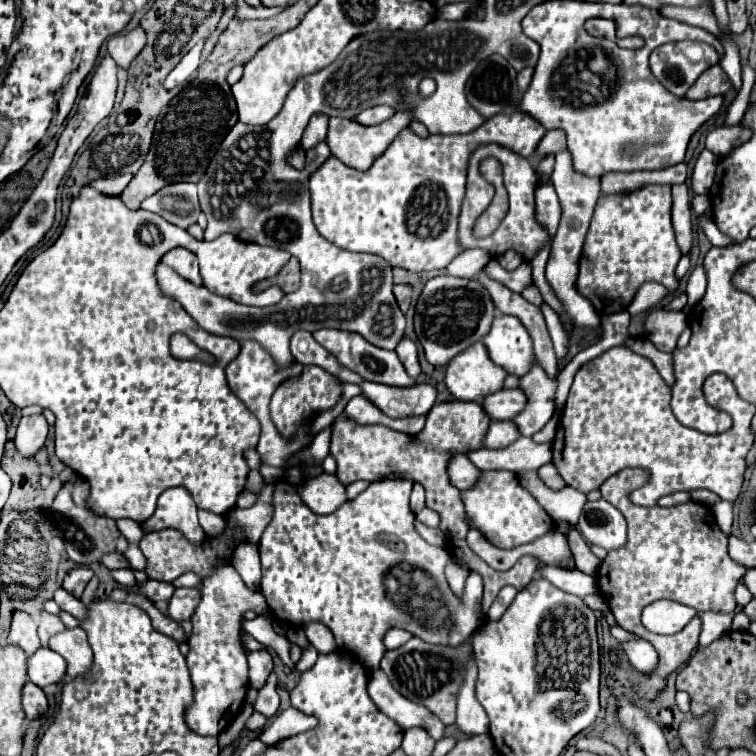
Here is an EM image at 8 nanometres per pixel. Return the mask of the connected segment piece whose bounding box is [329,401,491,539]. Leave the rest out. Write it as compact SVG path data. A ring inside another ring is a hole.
M445 401L435 403L427 413L427 423L419 435L403 435L391 431L385 425L359 425L345 415L337 417L331 425L331 447L329 453L337 461L337 477L343 485L357 479L379 481L379 479L411 479L421 483L427 491L427 507L441 515L441 531L449 539L465 539L469 527L463 521L463 501L457 499L457 489L449 481L449 461L453 455L467 455L473 449L483 447L487 427L491 419L479 403L471 401Z

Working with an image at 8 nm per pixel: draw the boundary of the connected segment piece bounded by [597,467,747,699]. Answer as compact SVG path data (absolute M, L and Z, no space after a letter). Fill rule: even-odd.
M623 469L619 475L611 475L601 485L601 495L613 507L617 507L629 525L629 539L621 549L609 551L605 561L597 571L597 585L601 587L605 599L611 605L611 611L617 624L624 630L635 633L657 649L659 667L647 677L647 681L637 687L637 693L645 699L655 699L659 691L665 687L665 677L675 671L679 665L687 663L691 653L697 647L697 639L701 633L701 617L703 611L721 611L733 613L735 603L735 585L743 579L745 571L741 565L733 563L727 555L727 535L719 529L713 511L695 501L677 505L677 507L639 507L627 499L627 493L635 487L647 483L647 471ZM657 599L673 599L677 603L689 605L697 609L697 615L675 635L657 635L643 627L641 611L645 605Z

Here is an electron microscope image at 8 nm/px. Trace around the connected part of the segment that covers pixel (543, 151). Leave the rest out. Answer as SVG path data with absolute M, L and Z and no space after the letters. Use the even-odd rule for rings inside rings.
M549 129L545 133L545 137L541 139L535 155L537 157L543 157L543 155L549 155L549 153L557 153L561 149L567 147L567 135L565 131L559 131L559 129Z

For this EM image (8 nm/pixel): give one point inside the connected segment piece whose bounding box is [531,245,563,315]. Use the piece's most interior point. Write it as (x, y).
(538, 262)

